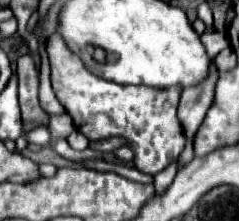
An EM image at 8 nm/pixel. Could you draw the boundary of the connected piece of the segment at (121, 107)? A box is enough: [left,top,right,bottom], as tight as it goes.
[45,34,185,176]

